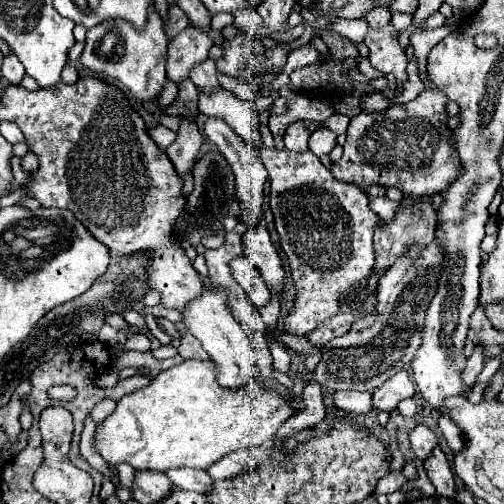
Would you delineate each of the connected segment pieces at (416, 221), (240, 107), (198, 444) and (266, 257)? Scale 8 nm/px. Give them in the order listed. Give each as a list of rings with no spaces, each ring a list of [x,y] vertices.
[[[428,197],[412,207],[402,207],[392,221],[380,223],[374,235],[376,267],[372,273],[386,271],[410,243],[426,245],[434,239],[436,211],[432,211]]]
[[[220,89],[216,95],[200,95],[198,109],[204,111],[204,115],[220,117],[224,119],[232,131],[236,131],[250,147],[258,151],[262,147],[260,131],[258,131],[258,113],[254,111],[254,103],[242,101],[234,97],[230,91]]]
[[[190,359],[160,371],[148,387],[124,395],[114,413],[98,423],[94,449],[112,467],[130,463],[136,471],[166,473],[176,467],[206,471],[230,451],[270,441],[294,411],[276,391],[264,389],[256,381],[238,391],[224,389],[216,383],[212,361]]]
[[[262,223],[244,235],[244,255],[252,263],[256,263],[256,267],[258,267],[262,279],[268,283],[270,291],[274,295],[278,295],[278,299],[282,299],[282,291],[284,291],[282,261],[270,241],[270,233],[266,231],[266,227]]]

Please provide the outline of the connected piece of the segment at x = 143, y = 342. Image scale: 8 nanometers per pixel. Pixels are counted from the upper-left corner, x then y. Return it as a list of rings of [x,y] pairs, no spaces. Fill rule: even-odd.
[[[138,333],[128,338],[122,349],[123,352],[129,350],[145,352],[151,349],[151,342],[145,335]]]

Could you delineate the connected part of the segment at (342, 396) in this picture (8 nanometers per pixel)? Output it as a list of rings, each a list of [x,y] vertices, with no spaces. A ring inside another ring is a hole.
[[[336,391],[332,395],[332,403],[334,403],[334,407],[338,407],[354,417],[368,415],[374,409],[372,393],[368,393],[368,391]]]

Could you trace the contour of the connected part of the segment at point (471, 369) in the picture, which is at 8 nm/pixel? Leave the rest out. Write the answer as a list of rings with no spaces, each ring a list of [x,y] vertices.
[[[476,343],[472,355],[470,355],[468,363],[466,363],[466,369],[464,369],[464,373],[462,373],[462,381],[464,381],[466,385],[474,385],[474,381],[476,381],[476,377],[482,373],[482,369],[484,369],[484,345]]]

